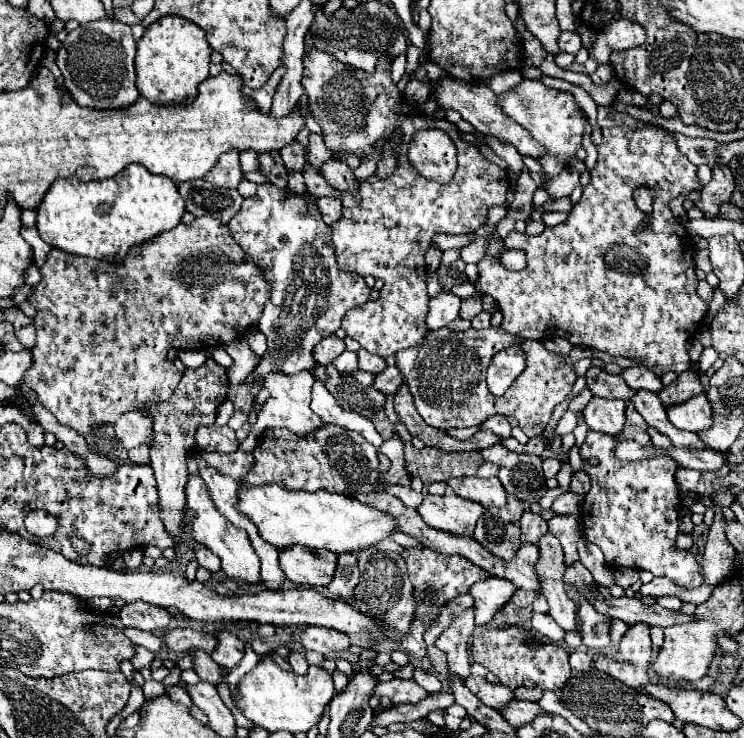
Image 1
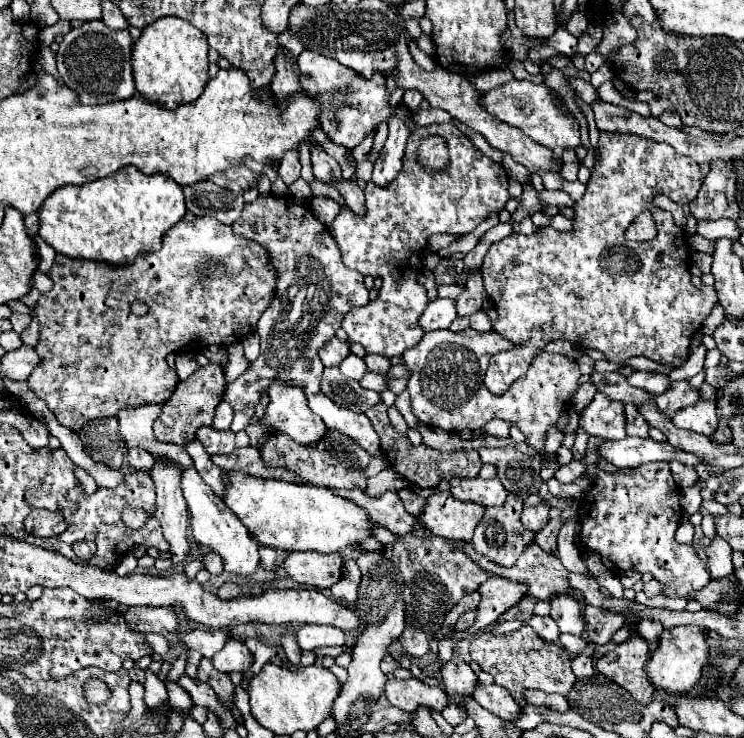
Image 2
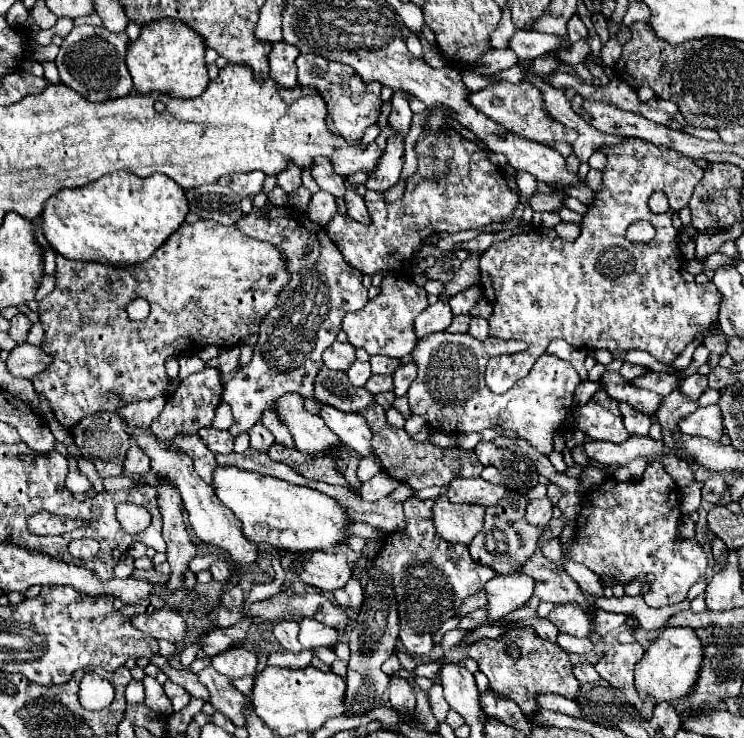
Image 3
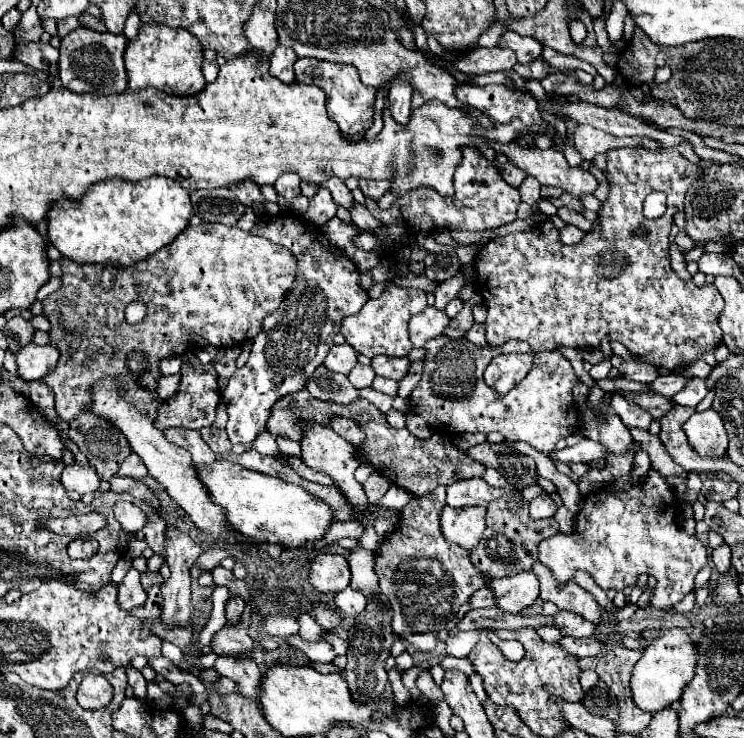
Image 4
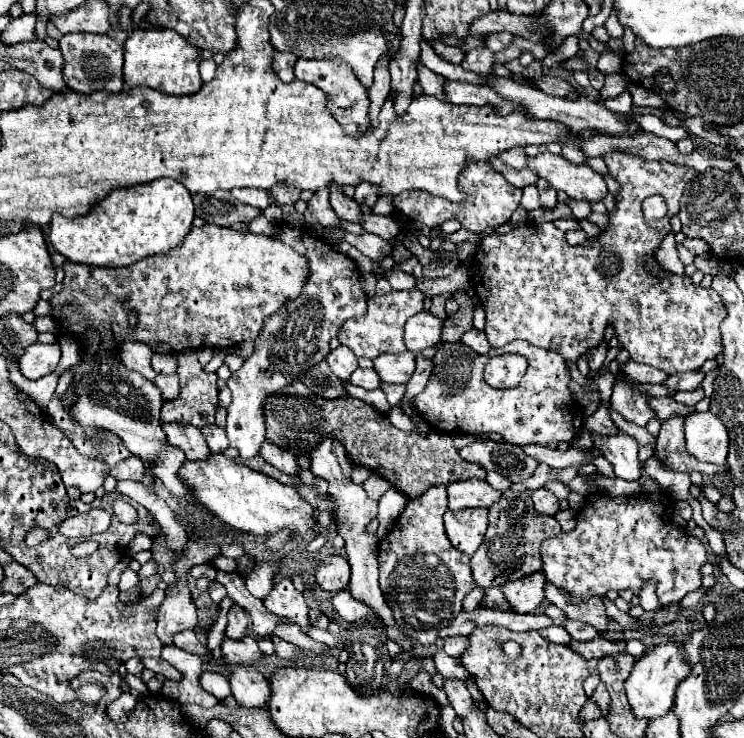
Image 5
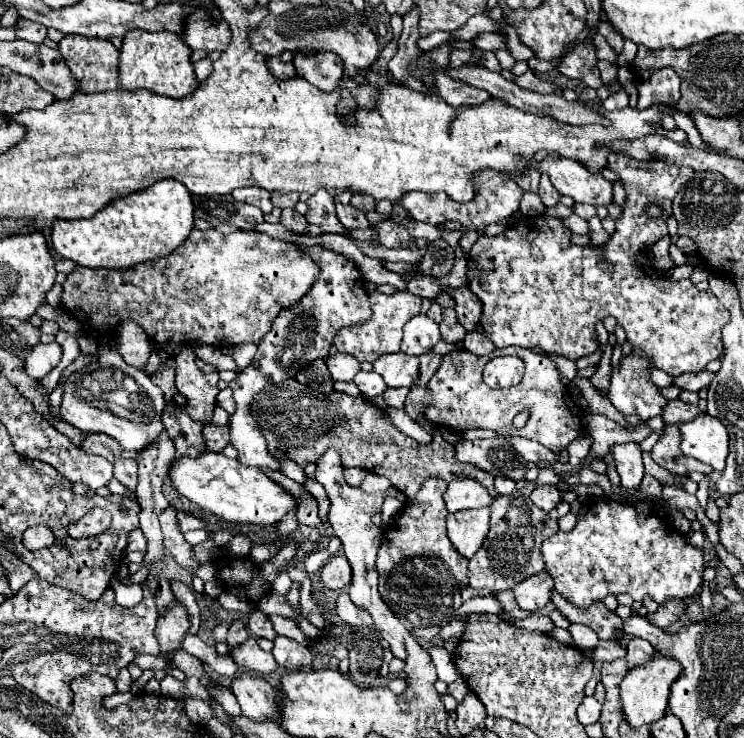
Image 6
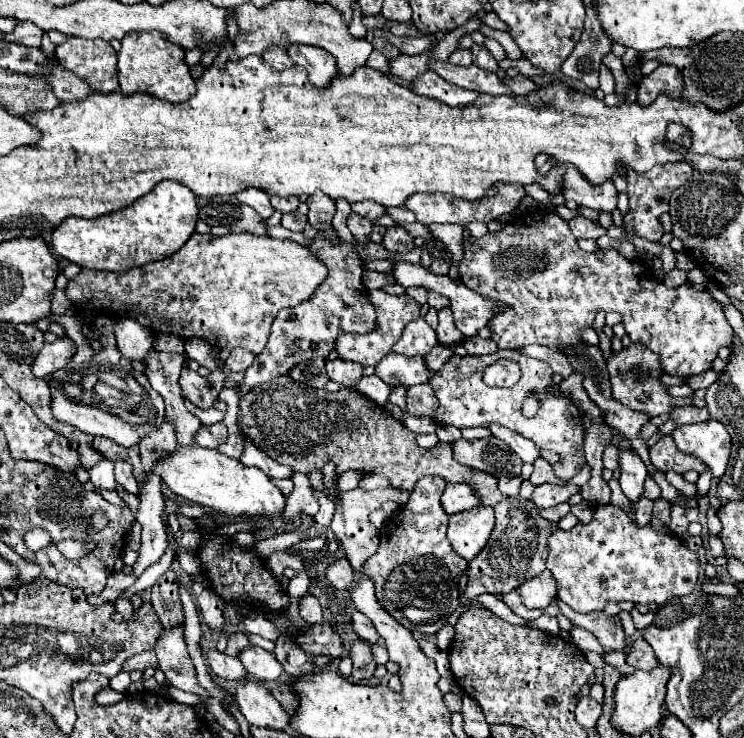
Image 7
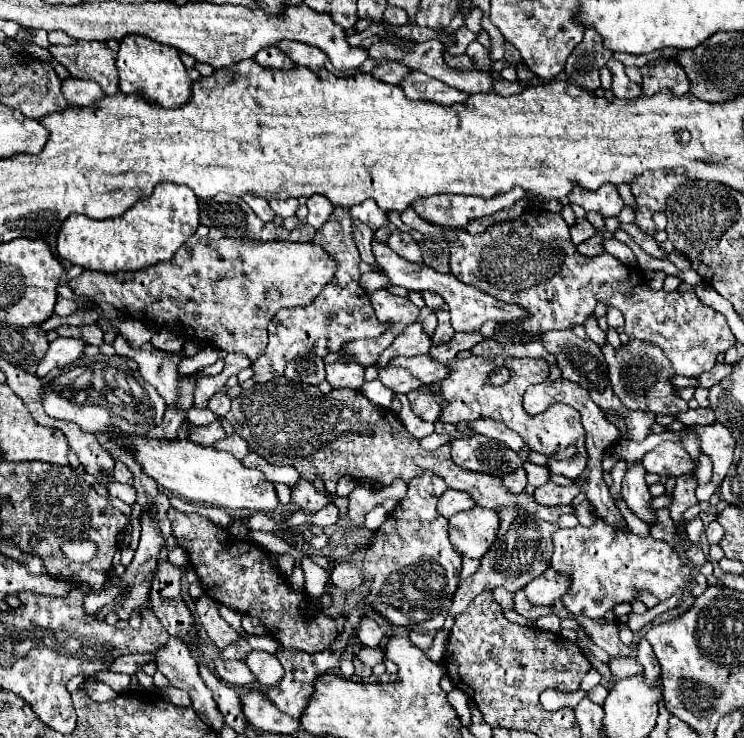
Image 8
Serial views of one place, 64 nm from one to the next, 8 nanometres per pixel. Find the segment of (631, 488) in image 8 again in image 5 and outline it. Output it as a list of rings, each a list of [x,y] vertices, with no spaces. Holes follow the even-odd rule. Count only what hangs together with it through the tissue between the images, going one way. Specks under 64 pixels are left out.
[[[624,432],[612,438],[594,436],[594,444],[602,448],[604,458],[614,466],[614,472],[618,478],[628,482],[634,482],[640,478],[642,464],[638,460],[638,442],[632,436]]]

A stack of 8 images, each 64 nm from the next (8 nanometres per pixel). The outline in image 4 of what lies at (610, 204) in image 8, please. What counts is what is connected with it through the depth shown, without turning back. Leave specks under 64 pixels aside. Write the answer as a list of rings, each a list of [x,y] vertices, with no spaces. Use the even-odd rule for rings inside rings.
[[[512,142],[512,146],[496,146],[496,152],[506,154],[512,164],[526,170],[540,184],[558,186],[564,192],[582,198],[586,194],[594,194],[598,188],[598,180],[584,168],[572,168],[564,154],[558,150],[530,150],[520,146],[520,142]]]

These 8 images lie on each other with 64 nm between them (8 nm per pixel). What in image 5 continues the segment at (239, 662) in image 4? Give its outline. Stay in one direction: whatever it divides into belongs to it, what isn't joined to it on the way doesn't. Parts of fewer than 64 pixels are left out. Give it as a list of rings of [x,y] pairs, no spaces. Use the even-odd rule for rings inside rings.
[[[234,666],[230,674],[230,688],[236,702],[244,708],[266,708],[270,700],[268,680],[252,666]]]

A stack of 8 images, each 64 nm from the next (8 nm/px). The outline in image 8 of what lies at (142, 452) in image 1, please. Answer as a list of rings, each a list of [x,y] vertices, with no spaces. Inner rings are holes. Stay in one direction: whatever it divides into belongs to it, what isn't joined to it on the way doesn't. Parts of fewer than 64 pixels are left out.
[[[116,462],[116,466],[114,466],[114,480],[116,480],[116,482],[132,484],[132,472],[126,468],[126,464]]]

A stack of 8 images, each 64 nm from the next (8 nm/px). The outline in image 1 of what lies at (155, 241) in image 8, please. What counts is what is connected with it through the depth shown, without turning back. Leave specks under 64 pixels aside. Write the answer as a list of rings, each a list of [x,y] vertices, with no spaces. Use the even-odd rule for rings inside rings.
[[[132,164],[106,180],[92,182],[80,182],[78,178],[56,180],[36,212],[38,212],[36,228],[40,232],[40,238],[52,248],[76,256],[122,260],[128,256],[128,250],[132,246],[140,246],[152,240],[154,236],[162,234],[164,230],[172,230],[184,214],[184,198],[180,196],[178,186],[170,178],[148,174],[142,166]]]

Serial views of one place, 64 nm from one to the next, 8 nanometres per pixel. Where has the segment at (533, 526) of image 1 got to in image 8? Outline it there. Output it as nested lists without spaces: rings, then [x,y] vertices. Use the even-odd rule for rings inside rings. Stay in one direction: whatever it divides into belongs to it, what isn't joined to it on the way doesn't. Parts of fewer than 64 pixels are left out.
[[[546,482],[544,486],[538,486],[534,492],[534,498],[542,506],[558,506],[558,504],[570,504],[578,496],[580,488],[576,484],[558,486],[554,482]]]

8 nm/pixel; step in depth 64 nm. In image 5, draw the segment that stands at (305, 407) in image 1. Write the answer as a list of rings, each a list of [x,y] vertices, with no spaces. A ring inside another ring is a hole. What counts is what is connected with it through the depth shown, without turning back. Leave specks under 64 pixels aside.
[[[324,438],[320,442],[320,446],[316,446],[316,450],[310,454],[310,460],[312,460],[312,474],[318,476],[318,478],[324,478],[328,482],[328,496],[332,498],[334,502],[334,510],[332,514],[336,516],[336,524],[338,524],[338,534],[344,538],[346,542],[346,556],[348,556],[348,562],[352,566],[352,578],[350,578],[350,584],[348,584],[348,590],[350,594],[370,606],[374,610],[374,614],[378,616],[378,620],[382,622],[384,630],[386,630],[386,636],[390,640],[394,640],[400,648],[402,648],[402,654],[408,654],[412,656],[412,640],[406,638],[402,634],[402,630],[398,628],[394,616],[392,616],[392,610],[388,608],[388,604],[384,602],[384,596],[382,596],[382,590],[378,586],[378,536],[376,534],[368,534],[366,532],[366,526],[370,524],[372,518],[376,518],[378,514],[378,502],[368,498],[364,488],[354,484],[350,480],[350,472],[352,472],[352,464],[348,462],[346,454],[344,454],[344,446],[340,446],[340,442],[336,442],[334,438]]]

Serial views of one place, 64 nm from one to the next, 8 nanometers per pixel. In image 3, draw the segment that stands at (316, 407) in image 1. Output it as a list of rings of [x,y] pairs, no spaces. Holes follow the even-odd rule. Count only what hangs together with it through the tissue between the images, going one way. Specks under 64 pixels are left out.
[[[266,206],[262,210],[252,210],[236,222],[244,234],[276,244],[276,248],[284,252],[292,280],[282,290],[278,308],[274,308],[260,324],[252,360],[224,386],[222,400],[232,406],[234,416],[228,432],[234,438],[262,422],[264,410],[270,410],[276,400],[288,392],[298,392],[302,398],[314,400],[312,382],[324,366],[322,352],[336,340],[342,318],[348,312],[360,310],[368,302],[368,290],[362,286],[362,274],[344,260],[328,236],[320,236],[320,226],[298,216],[302,214],[294,208]],[[322,406],[320,418],[326,422],[326,426],[338,434],[338,438],[346,444],[350,444],[354,450],[362,454],[362,458],[372,458],[372,444],[370,444],[370,430],[368,424],[360,414],[342,412],[332,406]]]

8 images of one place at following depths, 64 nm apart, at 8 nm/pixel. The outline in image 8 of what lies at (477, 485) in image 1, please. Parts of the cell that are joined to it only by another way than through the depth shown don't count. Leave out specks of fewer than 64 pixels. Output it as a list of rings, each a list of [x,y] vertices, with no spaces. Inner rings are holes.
[[[448,488],[448,490],[440,496],[436,510],[438,510],[444,518],[450,518],[450,516],[454,516],[454,514],[458,514],[458,512],[470,510],[472,506],[474,506],[474,500],[472,500],[468,494],[460,492],[460,490],[450,490],[450,488]]]

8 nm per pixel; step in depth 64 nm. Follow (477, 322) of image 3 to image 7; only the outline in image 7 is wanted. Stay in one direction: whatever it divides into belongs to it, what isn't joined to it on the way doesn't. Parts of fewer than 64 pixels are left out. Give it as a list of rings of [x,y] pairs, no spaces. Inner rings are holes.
[[[480,336],[476,338],[466,338],[466,344],[464,344],[466,352],[468,354],[474,354],[474,356],[484,356],[484,354],[492,354],[496,352],[496,342],[494,340],[484,340]]]

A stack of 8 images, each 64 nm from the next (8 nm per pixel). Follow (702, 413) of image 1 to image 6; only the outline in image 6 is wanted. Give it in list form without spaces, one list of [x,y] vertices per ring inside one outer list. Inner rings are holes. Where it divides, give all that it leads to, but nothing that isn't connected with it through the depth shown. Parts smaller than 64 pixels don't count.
[[[702,414],[692,422],[680,424],[680,434],[680,448],[686,456],[710,464],[716,472],[724,470],[728,456],[728,432],[718,418]]]

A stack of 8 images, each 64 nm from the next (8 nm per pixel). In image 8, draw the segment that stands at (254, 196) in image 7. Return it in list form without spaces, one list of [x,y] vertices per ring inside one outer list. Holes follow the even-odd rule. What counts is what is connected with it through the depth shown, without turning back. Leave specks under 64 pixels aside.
[[[244,196],[244,202],[248,202],[248,206],[254,210],[254,214],[256,214],[262,222],[272,222],[272,220],[274,220],[272,208],[268,206],[266,200],[262,200],[262,198],[252,198],[252,196]]]

